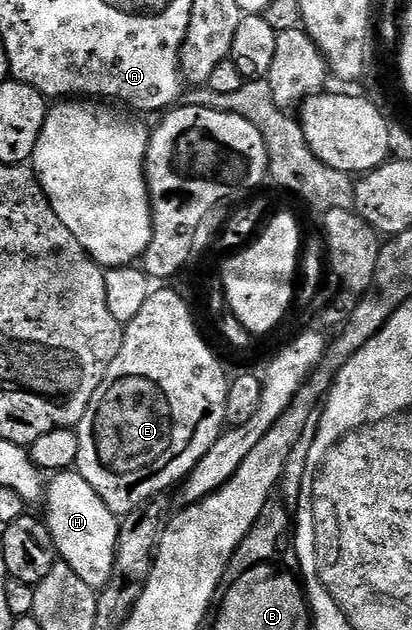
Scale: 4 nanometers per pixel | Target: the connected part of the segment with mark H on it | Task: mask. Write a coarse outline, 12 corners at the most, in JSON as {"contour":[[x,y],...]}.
{"contour":[[75,469],[50,476],[58,558],[100,589],[119,519]]}

